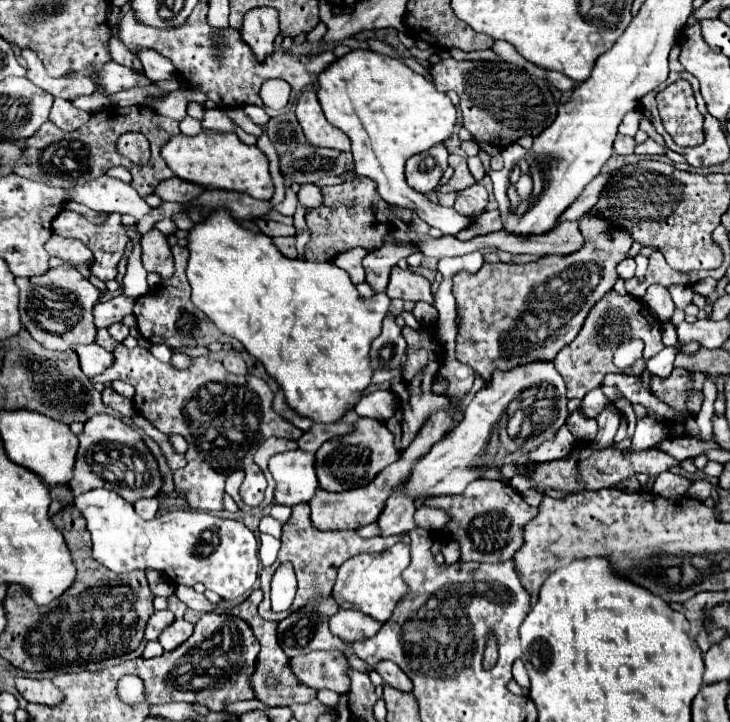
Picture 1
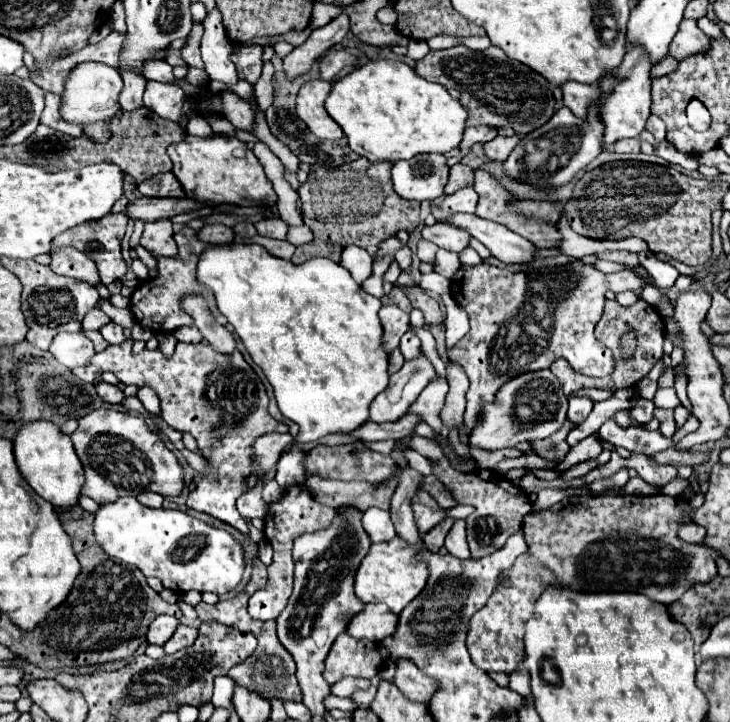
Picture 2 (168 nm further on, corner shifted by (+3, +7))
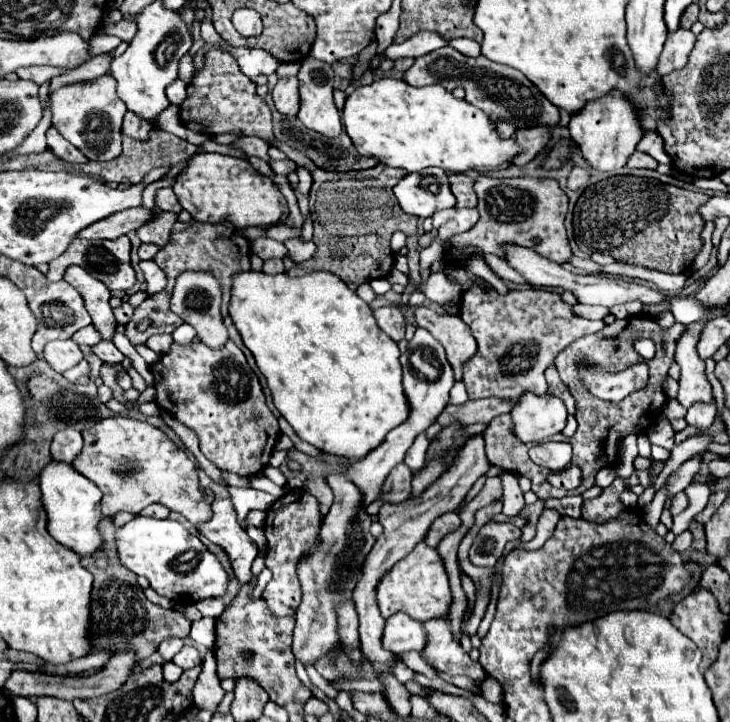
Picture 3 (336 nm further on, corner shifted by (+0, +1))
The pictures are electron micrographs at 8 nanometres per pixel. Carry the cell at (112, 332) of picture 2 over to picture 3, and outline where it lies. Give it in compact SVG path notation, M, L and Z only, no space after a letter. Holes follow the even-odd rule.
M110 339L110 341L100 341L100 343L94 345L92 349L94 349L94 353L96 353L104 363L112 363L112 365L116 365L116 363L122 363L122 359L124 359L122 351L114 345L112 339Z

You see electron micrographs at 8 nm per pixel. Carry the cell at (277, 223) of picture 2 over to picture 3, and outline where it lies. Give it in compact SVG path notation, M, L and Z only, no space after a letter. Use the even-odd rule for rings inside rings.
M260 237L252 243L252 249L254 253L260 257L260 259L272 259L272 257L284 257L288 253L288 249L284 247L284 243L280 241L274 241L274 239L268 239L268 237Z

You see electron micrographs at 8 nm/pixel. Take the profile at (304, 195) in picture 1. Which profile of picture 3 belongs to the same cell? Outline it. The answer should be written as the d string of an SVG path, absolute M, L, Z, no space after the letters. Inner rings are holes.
M210 51L206 55L204 69L196 73L192 83L188 85L188 97L180 105L180 117L188 129L204 135L242 131L244 137L254 135L270 145L274 145L276 141L272 133L270 109L264 99L258 97L256 83L252 83L250 77L240 71L236 57L226 51Z

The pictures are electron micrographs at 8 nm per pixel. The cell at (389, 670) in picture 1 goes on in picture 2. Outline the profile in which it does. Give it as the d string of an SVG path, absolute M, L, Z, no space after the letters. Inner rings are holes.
M405 659L397 661L393 683L407 699L419 703L429 703L429 697L433 697L433 689L437 689L437 681L433 681L433 677L425 677L425 673L421 673L417 665L413 665L413 661Z

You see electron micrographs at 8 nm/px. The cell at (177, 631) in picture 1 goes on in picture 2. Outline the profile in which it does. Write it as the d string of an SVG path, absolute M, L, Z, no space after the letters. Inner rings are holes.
M179 625L175 635L165 643L165 651L167 653L177 653L177 651L193 645L195 639L197 639L197 629L187 627L187 625Z

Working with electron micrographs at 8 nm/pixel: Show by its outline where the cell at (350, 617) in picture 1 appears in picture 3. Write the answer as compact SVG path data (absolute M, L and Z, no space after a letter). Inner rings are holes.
M394 613L386 619L382 633L382 647L390 653L402 655L406 651L422 651L424 647L424 629L420 623L404 613Z

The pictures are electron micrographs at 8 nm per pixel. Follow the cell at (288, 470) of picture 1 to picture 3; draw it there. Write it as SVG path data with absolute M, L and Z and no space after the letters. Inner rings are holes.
M252 269L250 271L238 271L232 275L232 297L230 297L228 313L232 317L234 327L238 329L240 337L242 337L244 345L252 351L258 369L266 377L274 405L280 411L280 415L284 419L288 419L288 423L292 425L292 429L298 433L300 439L304 439L306 443L315 446L321 452L333 456L360 459L368 451L378 447L378 443L382 443L384 435L408 417L408 405L406 405L404 391L402 391L402 367L398 361L398 357L400 357L398 345L392 343L392 339L388 339L388 335L384 335L384 331L380 331L380 327L376 325L376 319L372 315L370 305L366 301L362 301L358 297L358 293L354 289L350 289L348 283L342 281L338 275L332 275L330 271L316 271L316 273L308 273L304 277L290 277L288 273L268 275L264 271L252 271Z

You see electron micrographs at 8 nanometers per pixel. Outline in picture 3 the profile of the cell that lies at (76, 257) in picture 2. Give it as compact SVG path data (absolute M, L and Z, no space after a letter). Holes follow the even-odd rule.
M72 265L66 269L64 281L68 281L84 297L84 305L86 305L88 313L92 315L92 325L100 331L102 339L112 339L114 329L116 329L116 319L114 319L112 307L108 303L110 289L104 287L104 283L100 283L98 279L88 275L88 271L84 271L78 265Z

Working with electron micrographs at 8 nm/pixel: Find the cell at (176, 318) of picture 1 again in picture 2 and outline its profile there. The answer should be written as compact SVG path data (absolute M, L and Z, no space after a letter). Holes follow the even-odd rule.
M185 225L179 233L175 233L175 241L177 241L177 247L179 247L179 251L177 251L175 257L161 257L161 255L155 255L155 259L157 259L157 269L159 269L159 277L157 277L157 279L141 281L141 283L137 285L137 289L133 291L133 295L131 295L131 307L129 307L129 309L131 309L133 317L135 317L135 321L137 321L137 323L143 323L143 325L147 323L155 333L171 333L171 331L175 331L177 327L191 325L193 319L191 319L187 313L183 313L183 311L179 309L179 299L181 299L185 293L199 293L199 291L203 291L205 297L207 297L207 303L209 303L209 309L211 309L213 317L215 317L221 325L225 325L227 319L219 313L219 309L217 309L217 305L215 305L215 297L213 297L209 291L205 291L205 287L201 287L201 283L197 281L197 275L195 275L199 255L201 255L207 247L211 247L211 245L209 245L209 243L203 243L203 241L197 237L197 231L191 229L189 225Z

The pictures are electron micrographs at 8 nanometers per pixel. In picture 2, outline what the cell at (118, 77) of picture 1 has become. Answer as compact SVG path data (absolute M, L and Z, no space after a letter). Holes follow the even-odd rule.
M81 63L81 65L73 67L69 71L69 77L65 79L59 113L61 113L63 121L81 125L83 135L89 137L91 141L109 141L109 137L111 137L109 121L121 109L121 105L119 105L121 89L123 89L123 81L115 67L107 67L101 63Z

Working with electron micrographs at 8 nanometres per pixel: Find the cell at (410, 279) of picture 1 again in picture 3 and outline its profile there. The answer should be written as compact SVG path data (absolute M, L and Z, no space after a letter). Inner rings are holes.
M416 307L414 317L420 327L428 329L444 345L454 377L460 379L462 363L476 353L476 339L470 327L458 315L438 315L430 307Z

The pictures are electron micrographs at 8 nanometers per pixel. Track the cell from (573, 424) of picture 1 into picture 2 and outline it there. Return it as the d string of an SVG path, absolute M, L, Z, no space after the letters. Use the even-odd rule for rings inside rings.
M609 419L601 427L601 439L607 441L611 437L611 443L617 447L625 447L631 453L643 453L643 455L655 455L667 447L675 447L671 439L665 439L659 431L641 431L639 427L621 429L615 419Z

